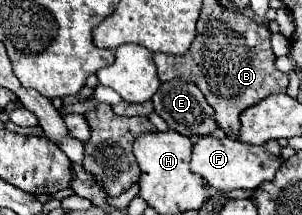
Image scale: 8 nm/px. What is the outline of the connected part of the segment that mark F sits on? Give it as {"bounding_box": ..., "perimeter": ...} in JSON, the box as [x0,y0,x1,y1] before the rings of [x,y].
{"bounding_box":[191,137,283,191],"perimeter":[[[201,137],[193,145],[191,157],[191,173],[201,175],[209,181],[211,187],[221,191],[233,189],[257,189],[263,181],[271,181],[277,169],[283,165],[281,147],[275,141],[267,141],[265,145],[249,145],[241,141],[233,141],[229,137]]]}

